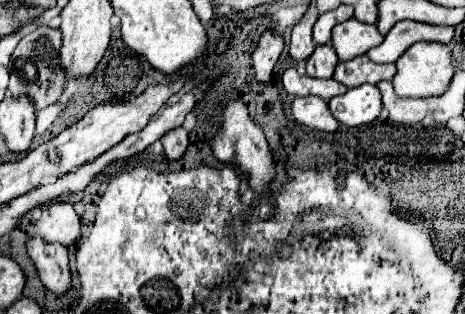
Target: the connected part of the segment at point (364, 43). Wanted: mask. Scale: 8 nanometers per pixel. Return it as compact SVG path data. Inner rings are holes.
M349 18L347 22L333 28L331 42L339 60L353 60L373 46L379 46L383 42L383 36L377 32L375 24L363 24L355 18Z

